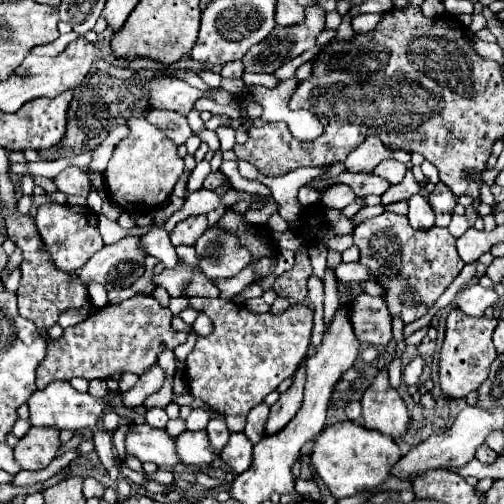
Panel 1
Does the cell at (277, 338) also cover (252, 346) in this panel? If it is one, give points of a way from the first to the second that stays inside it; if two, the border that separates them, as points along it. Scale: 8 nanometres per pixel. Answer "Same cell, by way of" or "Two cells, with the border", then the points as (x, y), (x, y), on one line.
Same cell, by way of (265, 338)

